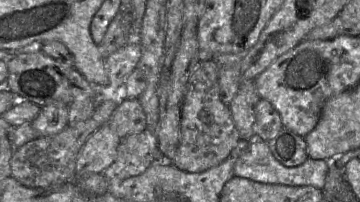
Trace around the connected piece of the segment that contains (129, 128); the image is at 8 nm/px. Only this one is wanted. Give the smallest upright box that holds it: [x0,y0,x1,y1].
[107,99,147,139]

